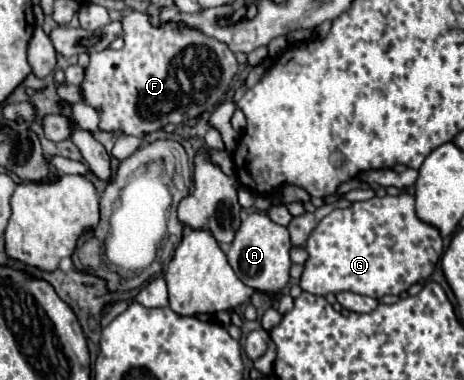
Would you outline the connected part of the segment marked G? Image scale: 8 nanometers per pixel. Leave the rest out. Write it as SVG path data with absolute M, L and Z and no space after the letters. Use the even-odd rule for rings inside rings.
M410 194L376 196L330 212L310 234L306 250L310 258L300 278L304 292L326 296L350 290L382 298L386 294L400 294L412 284L430 278L442 256L442 238L434 226L424 224L416 216Z

